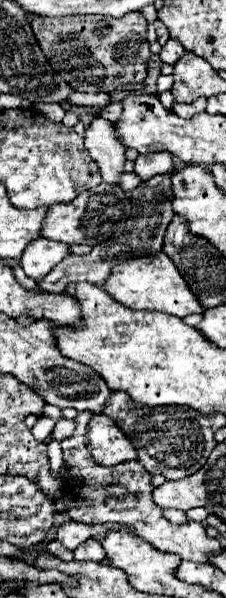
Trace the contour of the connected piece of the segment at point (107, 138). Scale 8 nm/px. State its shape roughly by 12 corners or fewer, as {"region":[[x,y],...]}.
{"region":[[102,117],[84,131],[90,157],[106,183],[124,171],[126,147]]}

